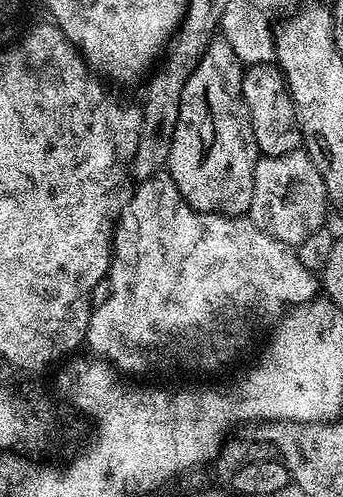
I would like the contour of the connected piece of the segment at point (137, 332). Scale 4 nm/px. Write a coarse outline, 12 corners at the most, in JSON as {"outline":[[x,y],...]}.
{"outline":[[133,186],[87,346],[212,371],[317,294],[288,244]]}

